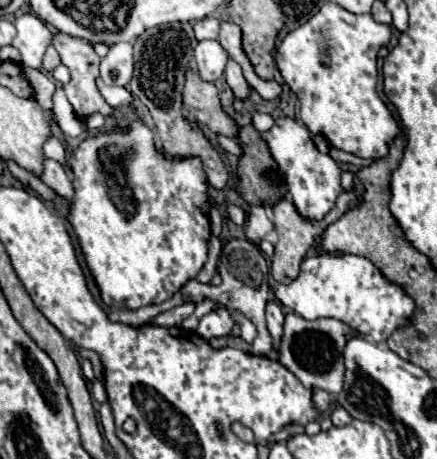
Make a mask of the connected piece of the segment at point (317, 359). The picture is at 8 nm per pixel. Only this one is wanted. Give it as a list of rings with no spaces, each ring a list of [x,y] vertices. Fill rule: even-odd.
[[[286,314],[284,322],[284,338],[282,338],[282,352],[280,364],[284,364],[296,378],[308,388],[322,388],[328,394],[336,396],[344,384],[344,338],[350,338],[352,330],[344,326],[344,322],[336,322],[334,318],[318,318],[306,320],[298,314]]]

